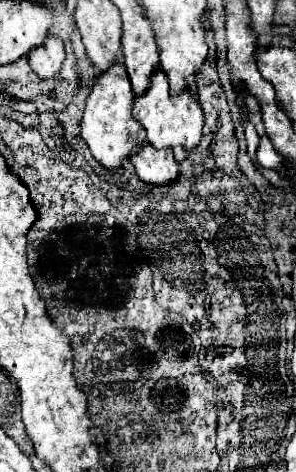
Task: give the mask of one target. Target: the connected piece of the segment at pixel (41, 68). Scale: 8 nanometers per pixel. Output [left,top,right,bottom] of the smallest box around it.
[29,36,65,78]

